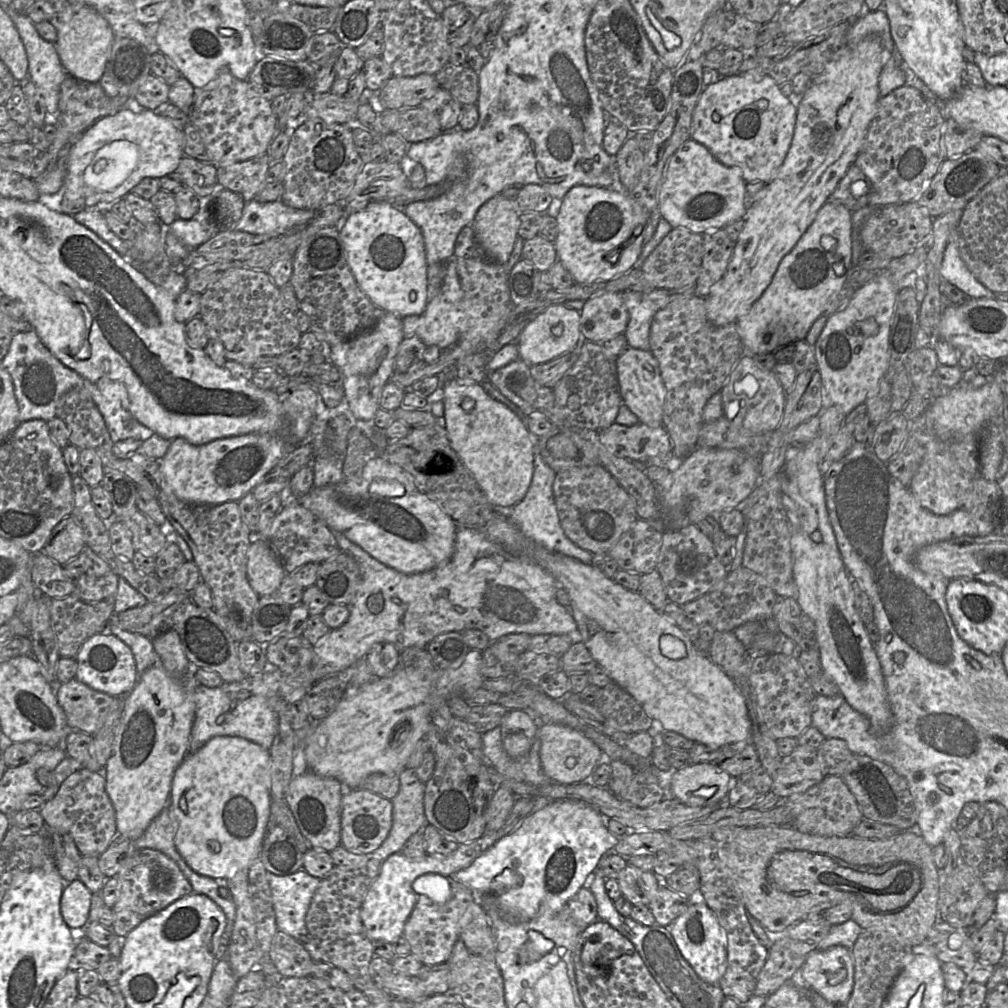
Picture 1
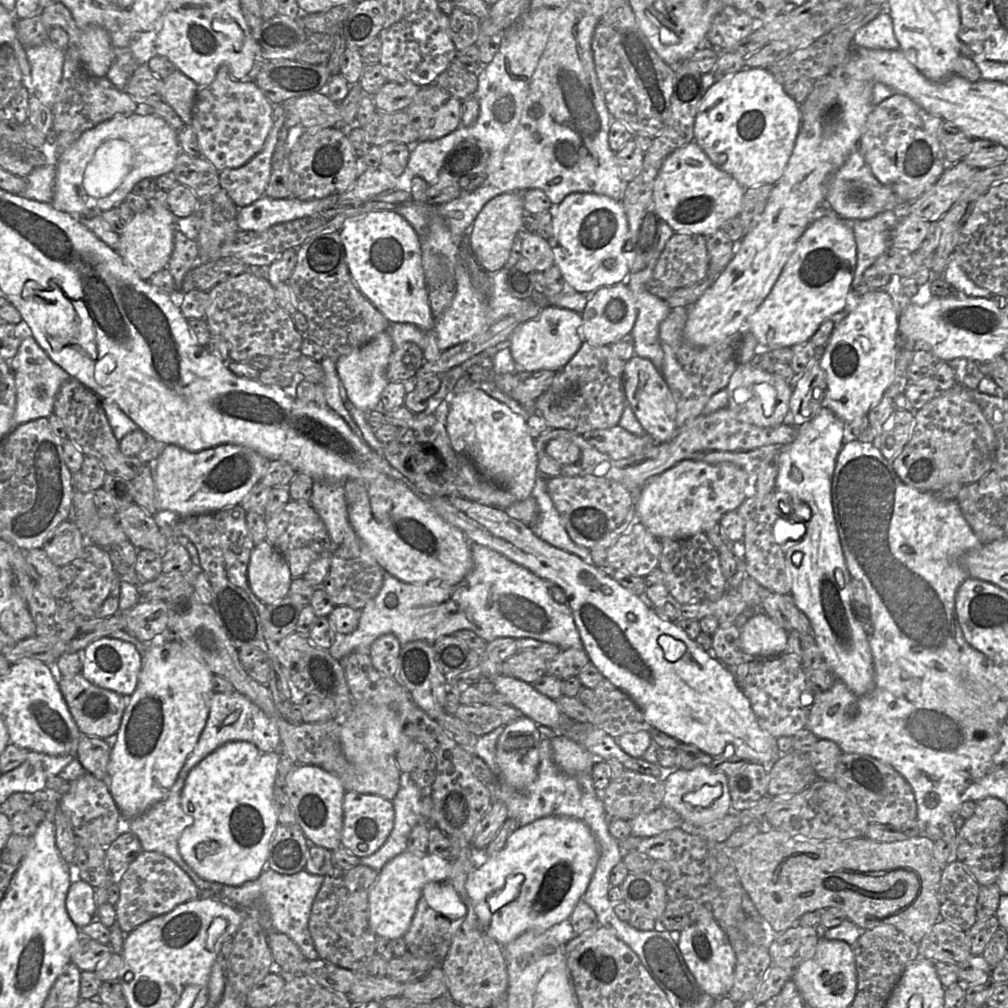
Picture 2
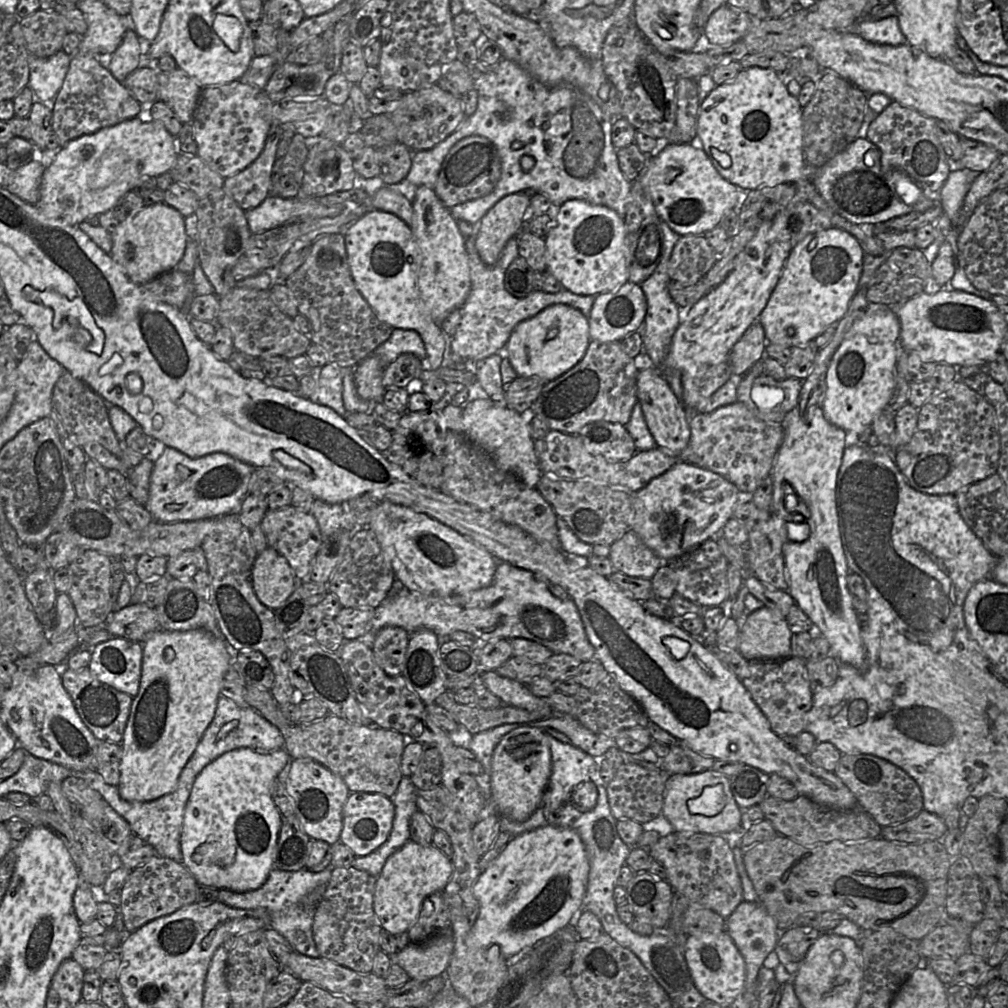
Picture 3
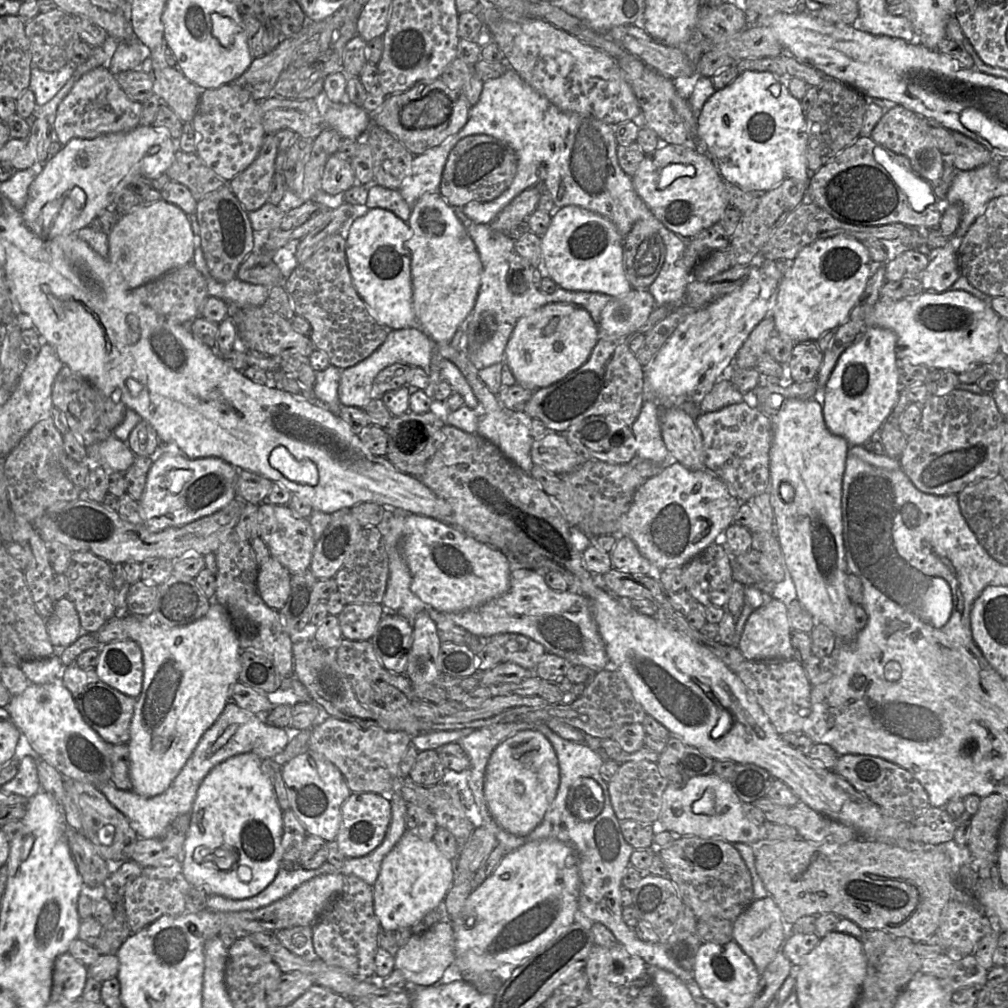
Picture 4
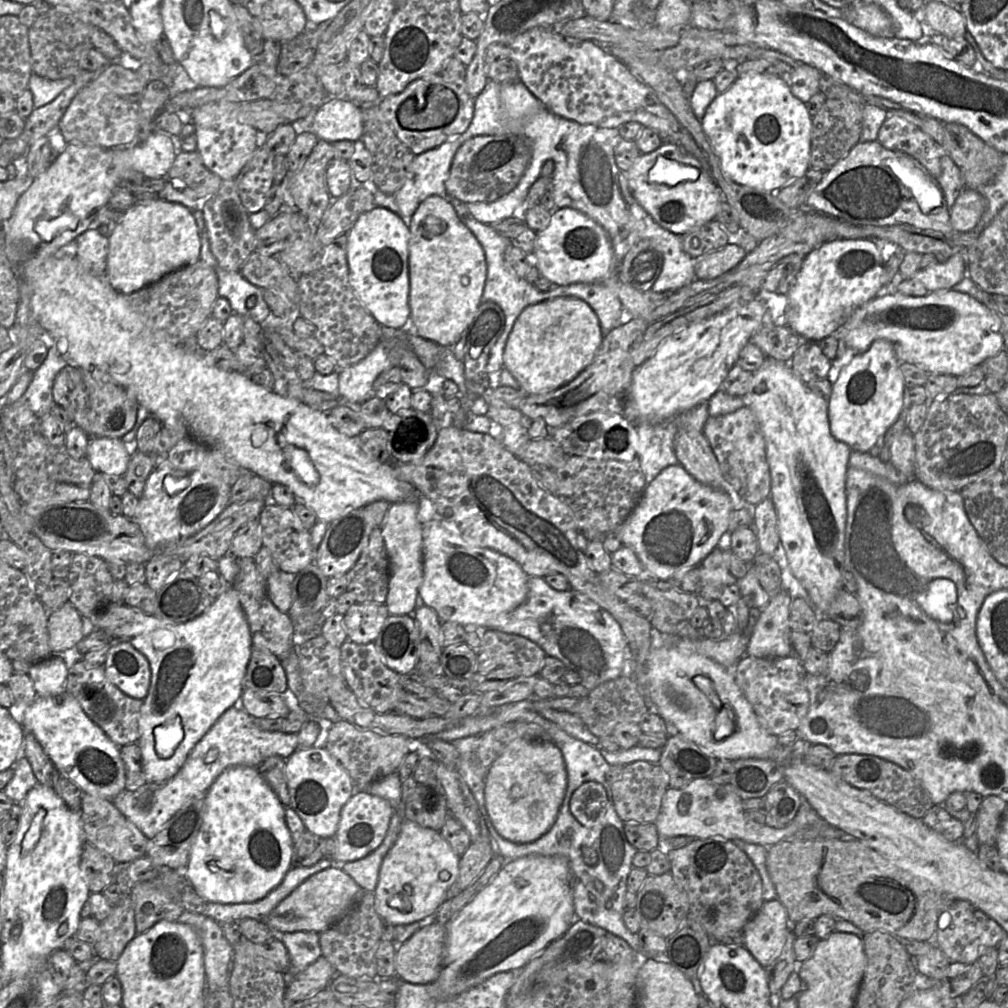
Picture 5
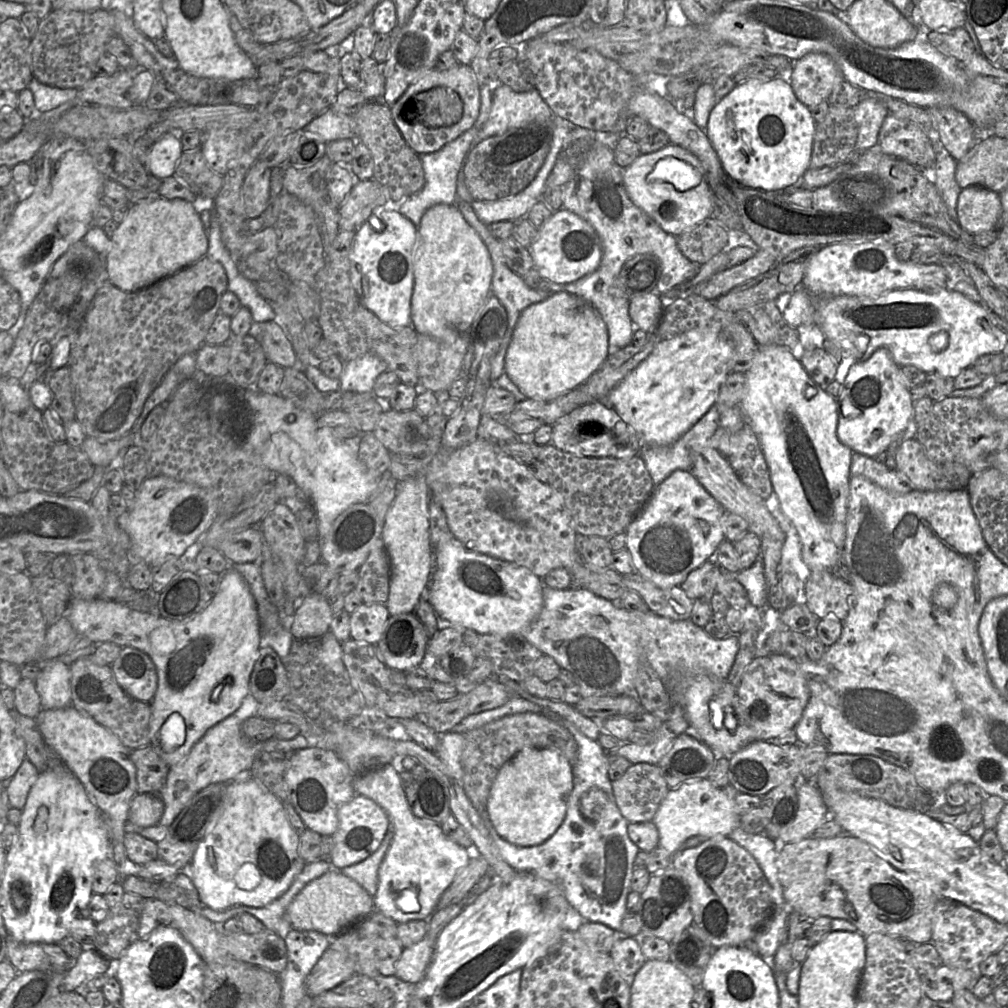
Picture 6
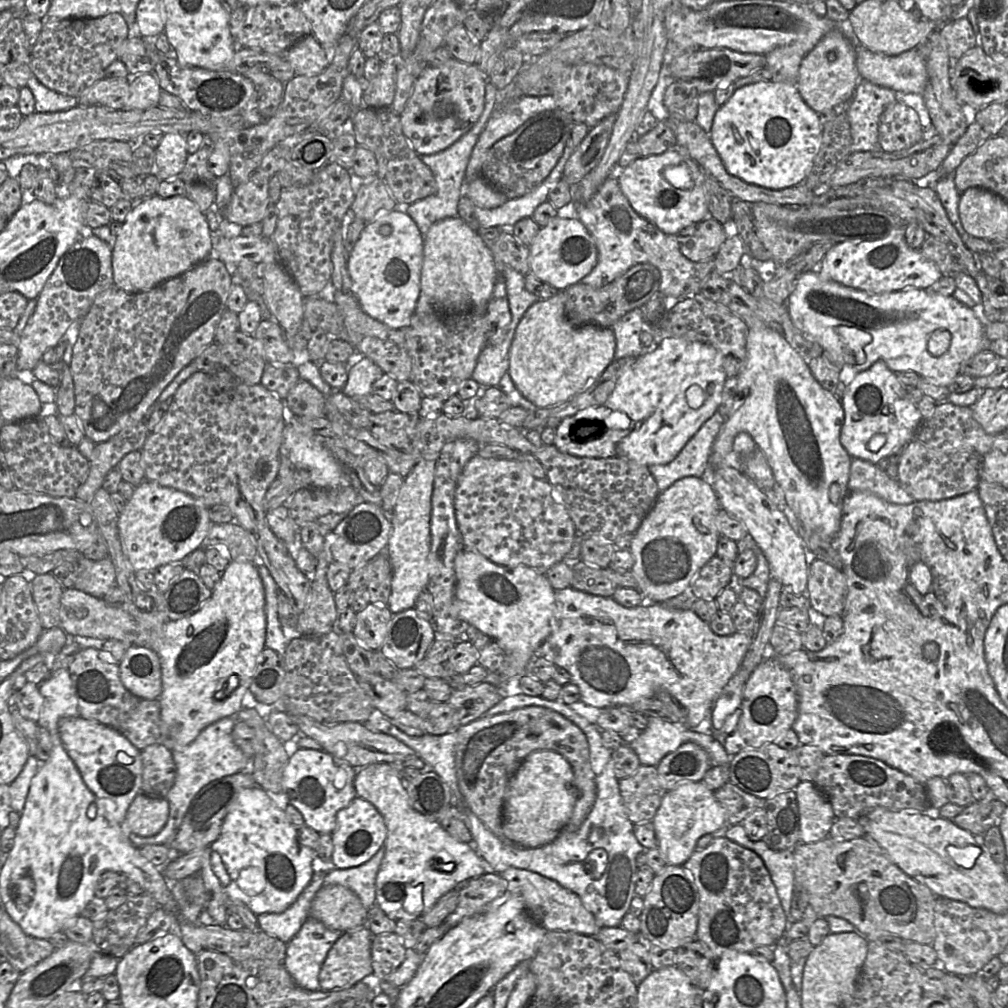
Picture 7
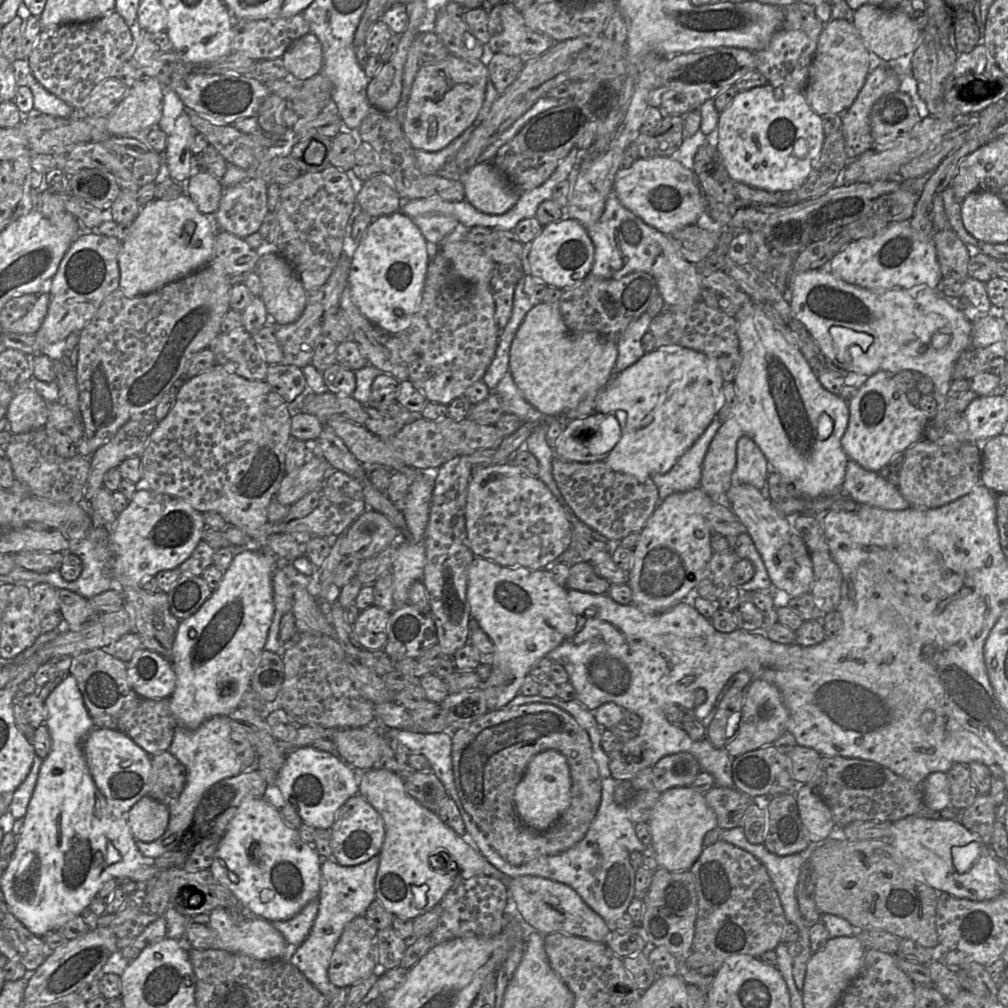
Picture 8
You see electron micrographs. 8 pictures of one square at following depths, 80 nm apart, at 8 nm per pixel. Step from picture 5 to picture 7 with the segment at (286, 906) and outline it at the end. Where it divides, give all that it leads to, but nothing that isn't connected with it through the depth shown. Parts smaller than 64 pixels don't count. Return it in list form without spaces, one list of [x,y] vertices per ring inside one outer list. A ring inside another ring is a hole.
[[[332,884],[323,885],[316,893],[311,903],[310,917],[330,929],[347,932],[364,926],[367,912],[352,890]]]

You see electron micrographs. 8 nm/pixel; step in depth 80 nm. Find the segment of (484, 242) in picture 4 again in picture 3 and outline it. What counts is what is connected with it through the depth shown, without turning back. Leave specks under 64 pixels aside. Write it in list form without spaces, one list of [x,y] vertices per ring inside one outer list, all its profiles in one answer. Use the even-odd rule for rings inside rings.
[[[476,226],[473,234],[464,240],[470,269],[471,289],[461,309],[461,321],[451,339],[451,349],[457,356],[467,361],[477,361],[493,354],[502,354],[514,328],[523,320],[533,317],[546,307],[565,304],[578,309],[588,318],[595,296],[578,295],[563,289],[558,293],[533,290],[524,298],[512,296],[504,286],[504,275],[508,266],[519,255],[518,238],[511,237],[505,244],[497,262],[486,265],[475,248]]]

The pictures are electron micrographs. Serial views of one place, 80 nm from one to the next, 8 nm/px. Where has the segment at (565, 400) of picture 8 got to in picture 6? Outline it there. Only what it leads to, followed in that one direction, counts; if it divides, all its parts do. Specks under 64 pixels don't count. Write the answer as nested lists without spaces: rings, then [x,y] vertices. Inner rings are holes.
[[[559,291],[521,312],[507,349],[505,372],[527,398],[550,401],[585,383],[608,356],[608,331],[599,312],[584,299]]]

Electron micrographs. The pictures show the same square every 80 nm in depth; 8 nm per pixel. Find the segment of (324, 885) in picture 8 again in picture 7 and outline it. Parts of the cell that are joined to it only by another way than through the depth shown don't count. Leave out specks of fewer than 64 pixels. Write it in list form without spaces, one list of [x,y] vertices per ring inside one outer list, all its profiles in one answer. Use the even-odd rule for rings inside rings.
[[[385,845],[367,862],[356,867],[343,869],[337,868],[331,860],[324,860],[325,863],[331,863],[333,868],[327,872],[314,871],[311,881],[300,895],[306,891],[317,875],[325,876],[324,885],[339,884],[349,888],[359,897],[363,906],[368,910],[376,902],[375,883],[384,854]],[[309,917],[299,932],[287,943],[284,966],[296,984],[309,991],[321,990],[319,973],[327,954],[343,932],[330,929],[322,922]]]

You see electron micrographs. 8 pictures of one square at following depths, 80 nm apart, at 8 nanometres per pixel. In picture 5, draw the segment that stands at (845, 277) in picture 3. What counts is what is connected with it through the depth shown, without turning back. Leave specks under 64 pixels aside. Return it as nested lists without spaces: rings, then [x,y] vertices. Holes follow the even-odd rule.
[[[833,239],[822,243],[805,256],[796,282],[786,294],[789,301],[786,311],[787,326],[808,342],[819,342],[838,333],[856,309],[880,296],[881,289],[890,282],[884,264],[872,239]]]

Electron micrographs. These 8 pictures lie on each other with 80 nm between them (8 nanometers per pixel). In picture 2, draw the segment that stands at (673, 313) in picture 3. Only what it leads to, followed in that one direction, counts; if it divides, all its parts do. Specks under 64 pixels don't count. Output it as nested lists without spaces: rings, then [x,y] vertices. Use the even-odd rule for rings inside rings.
[[[662,220],[660,239],[653,253],[653,258],[650,260],[644,270],[633,274],[630,273],[627,278],[627,285],[634,296],[635,304],[637,307],[636,321],[630,333],[634,338],[635,354],[640,357],[649,359],[661,373],[664,353],[659,339],[659,327],[661,322],[669,315],[672,309],[667,305],[665,300],[648,292],[646,284],[653,278],[653,271],[656,265],[656,260],[663,251],[667,241],[673,236],[674,233],[675,231],[670,227],[670,225]]]

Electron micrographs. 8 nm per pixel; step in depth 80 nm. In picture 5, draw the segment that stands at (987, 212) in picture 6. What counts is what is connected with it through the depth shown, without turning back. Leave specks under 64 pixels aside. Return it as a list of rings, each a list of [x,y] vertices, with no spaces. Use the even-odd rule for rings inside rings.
[[[964,188],[950,210],[955,231],[969,232],[977,225],[987,208],[985,198],[974,189]]]

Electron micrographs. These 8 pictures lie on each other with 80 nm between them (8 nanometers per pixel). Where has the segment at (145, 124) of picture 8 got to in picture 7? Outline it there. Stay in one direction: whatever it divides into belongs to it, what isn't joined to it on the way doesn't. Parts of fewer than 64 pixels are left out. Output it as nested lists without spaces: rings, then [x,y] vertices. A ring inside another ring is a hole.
[[[153,73],[128,75],[129,94],[124,110],[146,110],[158,106],[161,87]]]

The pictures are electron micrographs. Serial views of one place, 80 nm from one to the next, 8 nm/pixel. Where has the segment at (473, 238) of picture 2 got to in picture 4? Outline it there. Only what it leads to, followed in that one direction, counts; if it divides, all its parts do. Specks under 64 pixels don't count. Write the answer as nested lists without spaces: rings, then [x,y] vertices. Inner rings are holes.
[[[533,186],[517,195],[513,200],[489,223],[498,232],[508,231],[516,222],[529,216],[536,208],[542,193],[540,186]]]

